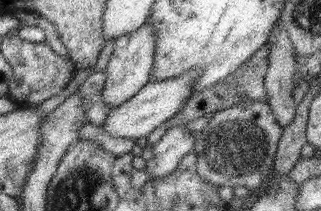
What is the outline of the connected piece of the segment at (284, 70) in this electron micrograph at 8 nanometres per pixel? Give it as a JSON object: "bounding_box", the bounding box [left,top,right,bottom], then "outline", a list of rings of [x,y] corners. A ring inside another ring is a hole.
{"bounding_box":[262,16,295,128],"outline":[[[280,16],[276,18],[268,36],[268,68],[262,78],[262,85],[276,122],[284,128],[292,122],[295,105],[292,100],[294,89],[295,50],[288,38],[288,32],[282,26]]]}

